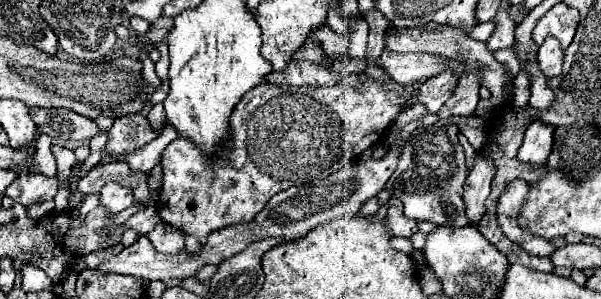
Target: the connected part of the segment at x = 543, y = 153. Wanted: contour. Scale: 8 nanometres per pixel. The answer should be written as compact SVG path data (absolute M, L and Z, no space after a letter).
M533 120L523 136L523 144L519 148L517 158L529 164L545 164L553 148L553 130L555 128L551 124Z

